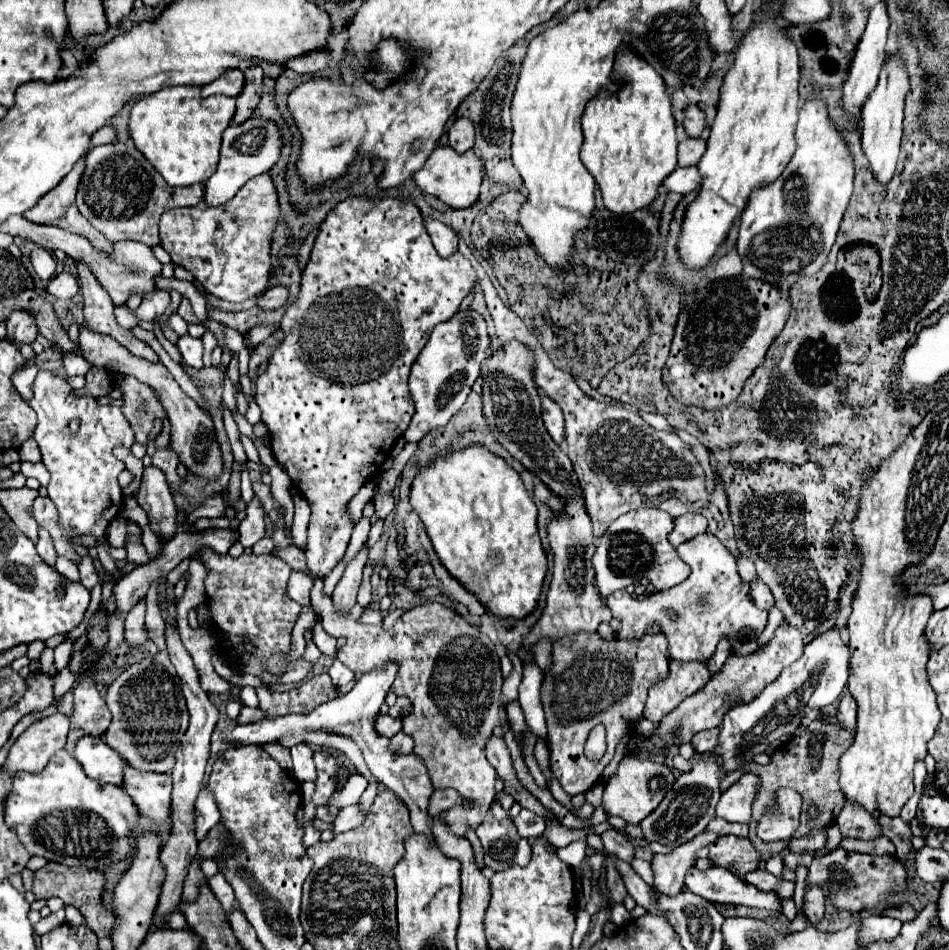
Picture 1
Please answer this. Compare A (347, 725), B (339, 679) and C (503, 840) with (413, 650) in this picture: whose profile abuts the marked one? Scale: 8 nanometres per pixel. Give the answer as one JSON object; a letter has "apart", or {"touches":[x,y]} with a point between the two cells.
{"A":{"touches":[386,663]},"B":{"touches":[345,664]},"C":{"touches":[482,821]}}

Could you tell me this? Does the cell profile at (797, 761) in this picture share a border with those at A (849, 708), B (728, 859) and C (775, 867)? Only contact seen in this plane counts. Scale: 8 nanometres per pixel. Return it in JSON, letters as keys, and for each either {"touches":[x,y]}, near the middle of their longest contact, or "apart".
{"A":{"touches":[845,728]},"B":{"touches":[755,847]},"C":{"touches":[777,853]}}

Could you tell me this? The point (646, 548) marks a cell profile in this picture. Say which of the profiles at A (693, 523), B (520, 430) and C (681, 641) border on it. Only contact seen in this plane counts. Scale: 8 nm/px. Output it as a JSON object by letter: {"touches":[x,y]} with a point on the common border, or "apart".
{"A":{"touches":[670,533]},"B":{"touches":[594,574]},"C":{"touches":[685,578]}}

